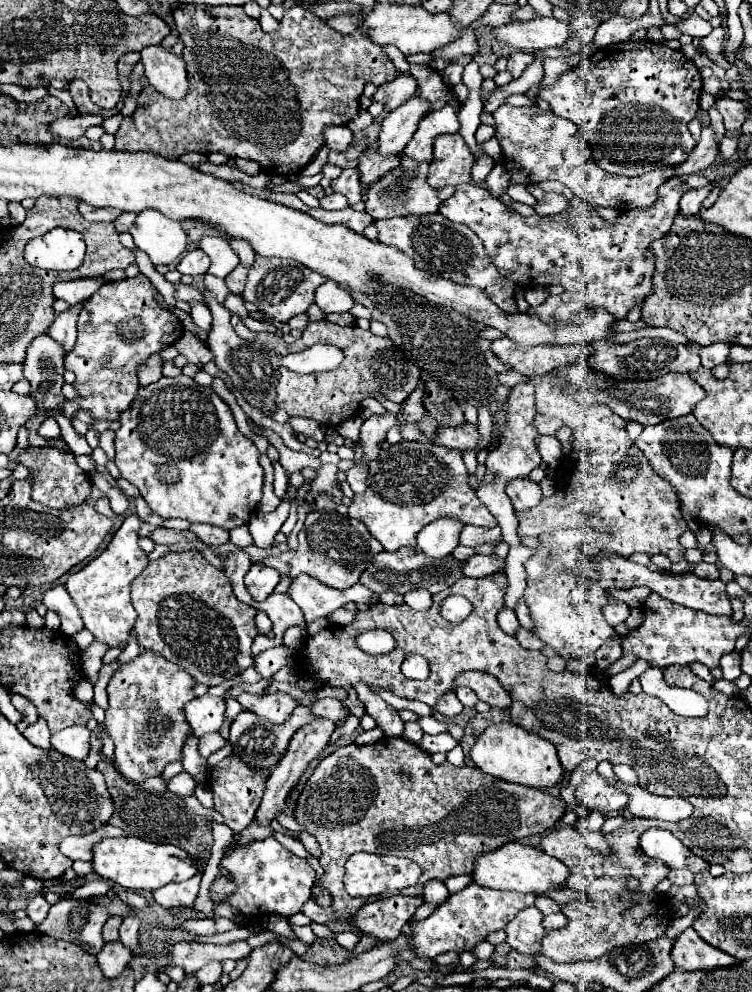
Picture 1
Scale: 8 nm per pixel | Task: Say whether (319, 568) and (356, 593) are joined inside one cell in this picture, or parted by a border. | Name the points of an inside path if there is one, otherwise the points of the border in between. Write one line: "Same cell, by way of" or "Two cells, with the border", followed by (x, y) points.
Two cells, with the border (292, 580), (301, 575), (301, 573), (306, 573), (320, 581), (323, 585), (334, 587), (338, 590), (348, 589), (359, 582)

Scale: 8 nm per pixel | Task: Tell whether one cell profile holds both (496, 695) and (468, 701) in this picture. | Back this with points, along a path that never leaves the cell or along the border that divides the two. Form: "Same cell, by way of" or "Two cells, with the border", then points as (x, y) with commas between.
Two cells, with the border (456, 688), (466, 687), (472, 689), (477, 694), (477, 697), (480, 700)

